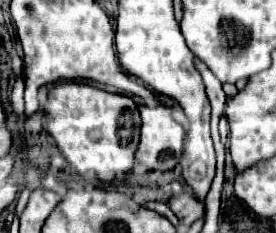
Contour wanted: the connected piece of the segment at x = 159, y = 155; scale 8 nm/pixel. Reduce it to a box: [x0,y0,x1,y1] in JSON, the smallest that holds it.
[135,105,183,171]

